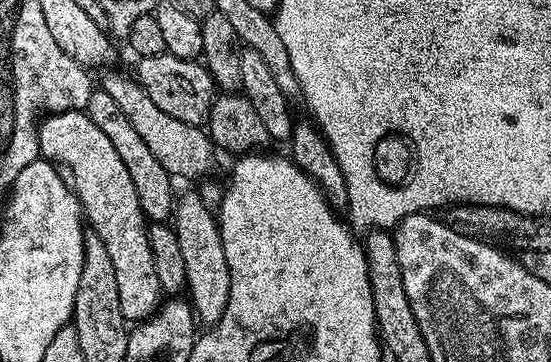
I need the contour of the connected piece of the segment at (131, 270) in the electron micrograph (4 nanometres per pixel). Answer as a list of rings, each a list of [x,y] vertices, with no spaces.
[[[53,120],[53,132],[57,132],[57,136],[53,136],[53,140],[57,140],[57,152],[67,153],[63,164],[69,169],[71,187],[77,193],[84,219],[103,241],[111,258],[122,314],[129,322],[148,320],[162,303],[163,289],[155,270],[153,244],[149,240],[150,225],[145,219],[145,211],[139,206],[139,194],[135,194],[135,182],[131,182],[131,174],[127,174],[123,158],[119,158],[107,134],[103,134],[95,122],[85,124],[85,120],[77,120],[77,124],[65,128],[65,124]]]

